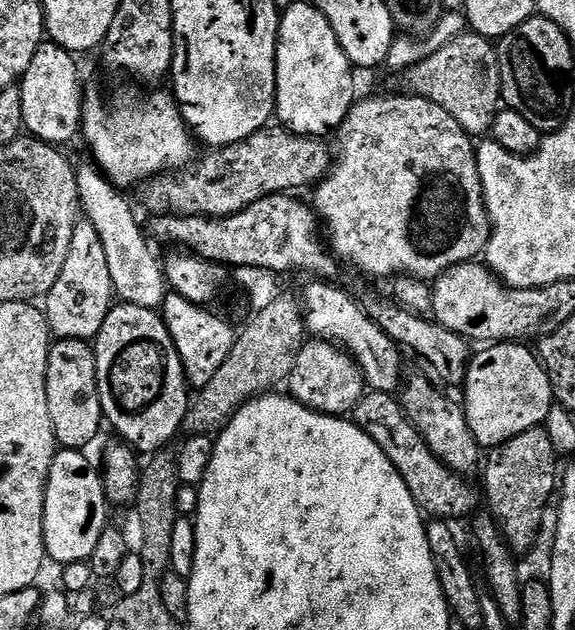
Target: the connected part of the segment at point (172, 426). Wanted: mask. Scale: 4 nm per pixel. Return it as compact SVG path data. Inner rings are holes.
M125 302L112 306L108 316L105 317L104 324L101 325L99 334L93 340L93 350L95 353L95 364L97 365L97 385L99 386L99 396L101 397L101 409L103 418L108 424L111 423L120 431L122 442L132 447L136 452L154 453L162 451L168 446L167 443L175 434L183 431L183 422L187 416L187 410L191 407L193 398L187 382L187 374L183 368L183 362L177 349L173 337L169 333L167 323L163 320L162 314L158 310L141 308ZM157 331L157 345L163 347L163 353L169 355L171 359L171 371L163 377L163 393L161 397L149 405L149 409L141 415L123 415L117 405L113 403L113 397L109 393L109 383L113 377L113 365L115 359L121 351L127 353L127 345L143 345L149 337L153 337Z

